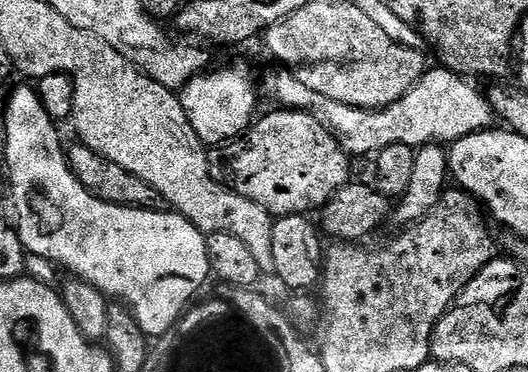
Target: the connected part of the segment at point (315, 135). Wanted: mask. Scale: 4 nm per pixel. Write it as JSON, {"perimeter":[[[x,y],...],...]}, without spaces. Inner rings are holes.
{"perimeter":[[[285,106],[277,110],[279,112],[270,112],[267,116],[259,115],[245,135],[229,145],[230,172],[234,175],[232,184],[245,196],[260,202],[275,217],[310,214],[313,208],[321,209],[344,185],[351,183],[351,157],[339,137],[321,119],[318,121],[313,111]]]}

